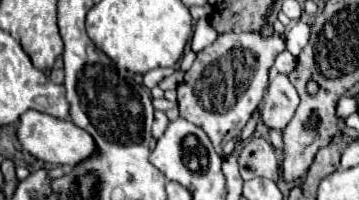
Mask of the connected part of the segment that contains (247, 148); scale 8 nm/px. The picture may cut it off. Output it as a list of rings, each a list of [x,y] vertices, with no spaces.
[[[251,137],[245,141],[243,149],[239,151],[239,167],[243,179],[253,177],[279,177],[279,163],[277,153],[267,139]]]

